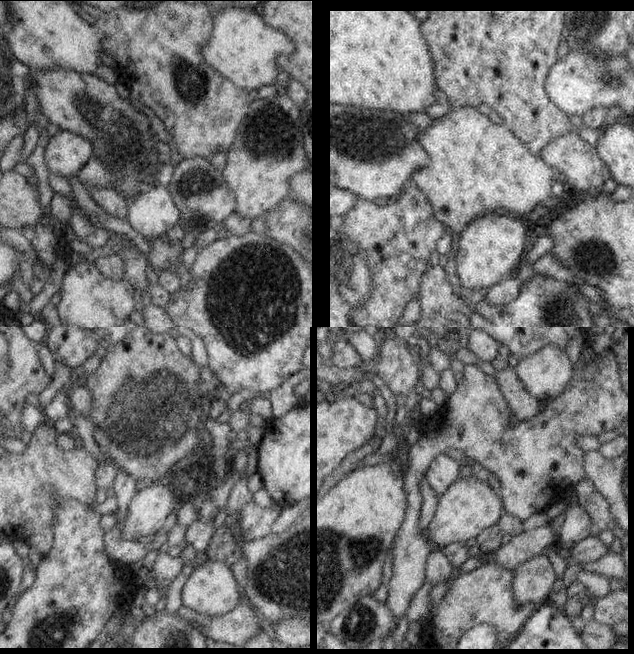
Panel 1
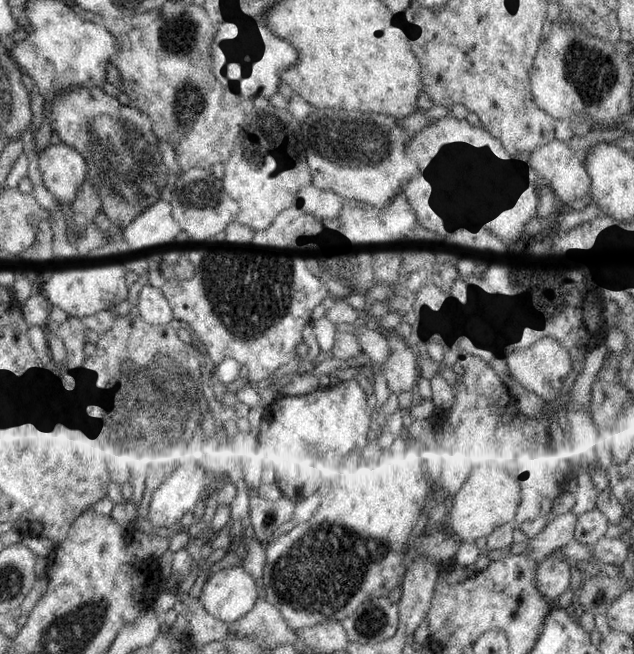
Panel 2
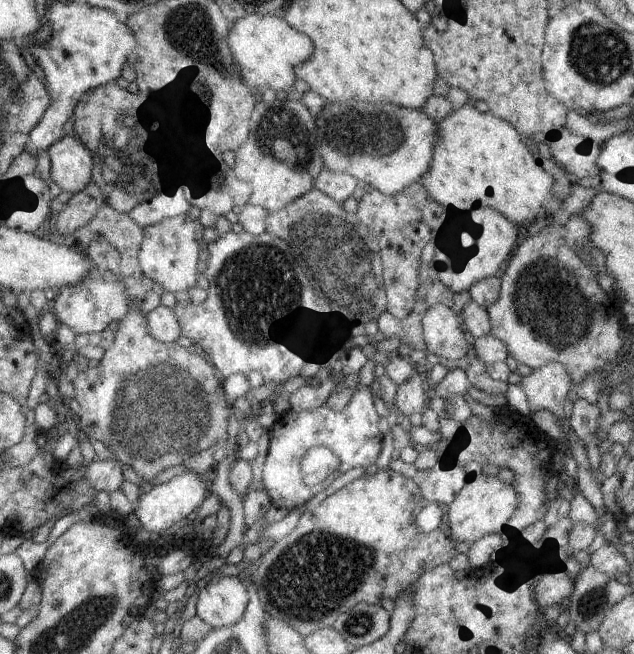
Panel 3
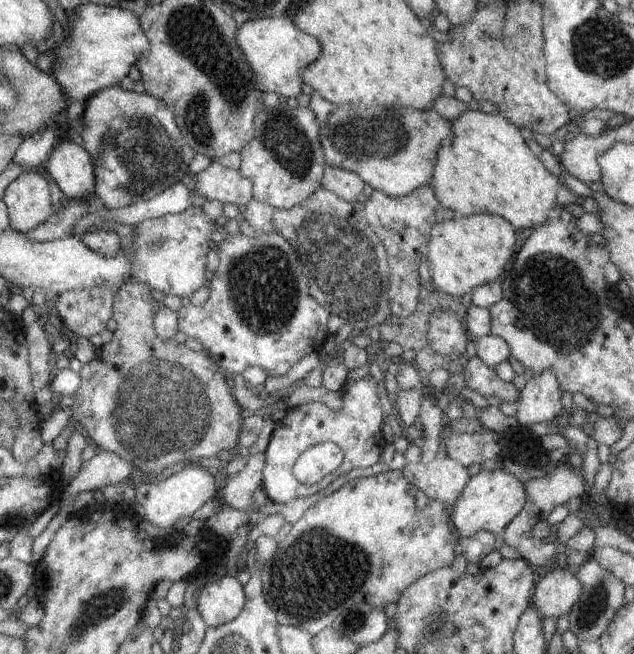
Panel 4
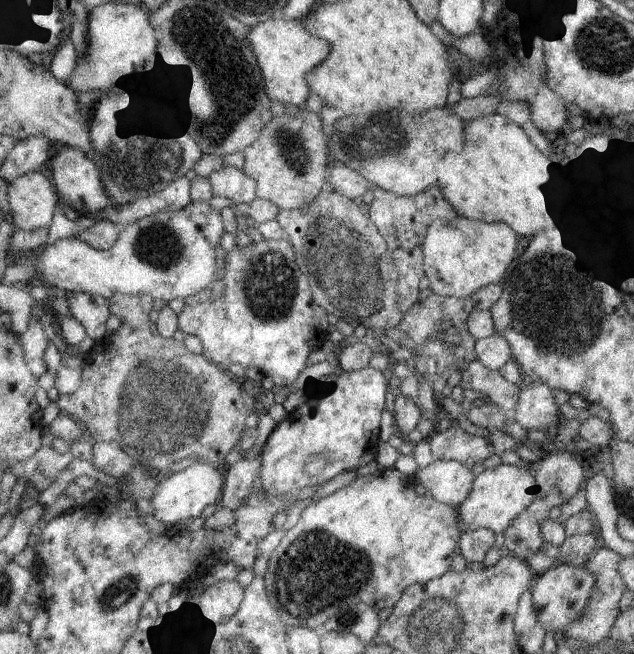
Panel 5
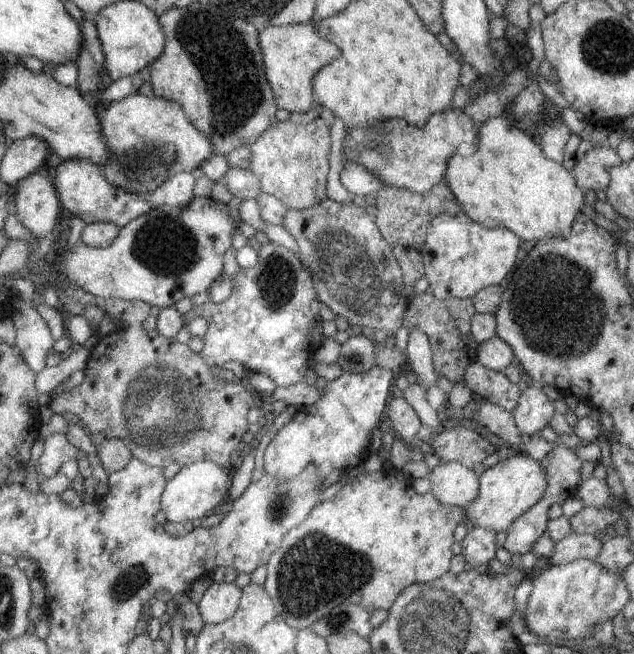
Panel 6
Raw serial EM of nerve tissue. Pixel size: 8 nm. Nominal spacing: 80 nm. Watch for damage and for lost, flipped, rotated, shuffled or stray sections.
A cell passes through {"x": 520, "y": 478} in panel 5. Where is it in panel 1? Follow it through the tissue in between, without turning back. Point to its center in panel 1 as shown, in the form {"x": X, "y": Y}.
{"x": 469, "y": 506}

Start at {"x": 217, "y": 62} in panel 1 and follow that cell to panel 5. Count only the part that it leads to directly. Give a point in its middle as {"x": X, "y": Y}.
{"x": 285, "y": 51}

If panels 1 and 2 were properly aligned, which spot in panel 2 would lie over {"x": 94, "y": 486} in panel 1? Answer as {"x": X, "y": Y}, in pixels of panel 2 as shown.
{"x": 110, "y": 482}

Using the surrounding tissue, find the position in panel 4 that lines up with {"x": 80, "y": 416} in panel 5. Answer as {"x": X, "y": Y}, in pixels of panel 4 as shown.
{"x": 80, "y": 416}

